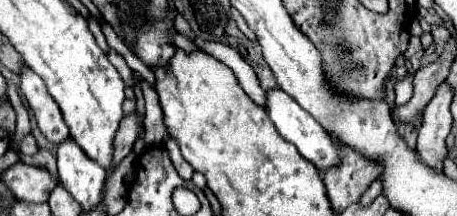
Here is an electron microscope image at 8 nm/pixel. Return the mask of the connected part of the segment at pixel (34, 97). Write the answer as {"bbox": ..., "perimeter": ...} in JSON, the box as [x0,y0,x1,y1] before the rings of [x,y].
{"bbox":[20,66,68,144],"perimeter":[[[28,66],[20,68],[20,90],[26,96],[28,106],[34,110],[42,134],[52,144],[60,144],[62,140],[66,140],[68,126],[64,126],[64,118],[60,114],[60,108],[56,106],[56,100],[48,94],[40,76],[34,74],[34,70],[30,70]]]}

